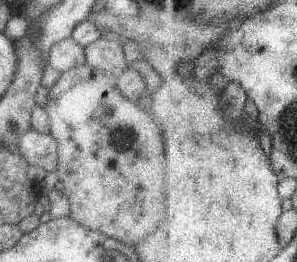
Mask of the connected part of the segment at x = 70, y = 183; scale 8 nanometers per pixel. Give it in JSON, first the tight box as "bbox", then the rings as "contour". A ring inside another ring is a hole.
{"bbox":[44,63,163,246],"contour":[[[85,63],[73,66],[69,70],[65,70],[65,72],[60,72],[57,82],[51,88],[48,88],[47,103],[44,109],[49,118],[48,134],[56,142],[57,170],[55,173],[58,180],[63,184],[62,193],[69,202],[69,218],[73,218],[77,224],[81,224],[85,228],[95,230],[95,232],[99,232],[103,236],[109,236],[109,238],[129,246],[129,244],[137,244],[147,234],[151,234],[155,230],[155,226],[157,226],[153,216],[161,214],[161,190],[155,190],[155,188],[157,188],[157,182],[161,182],[161,174],[163,174],[161,172],[161,168],[163,168],[163,143],[161,142],[158,121],[148,113],[143,101],[129,102],[128,98],[121,96],[121,92],[117,90],[117,85],[115,84],[116,78],[116,76],[91,68]]]}

